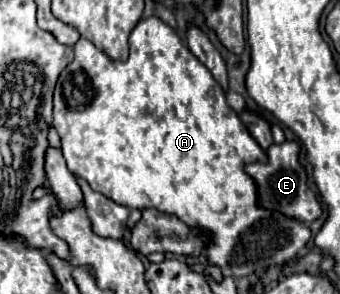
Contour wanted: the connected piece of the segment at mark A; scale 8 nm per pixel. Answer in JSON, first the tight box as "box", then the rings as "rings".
{"box":[52,16,312,278],"rings":[[[156,16],[144,18],[144,22],[140,20],[136,24],[136,28],[132,30],[132,34],[130,34],[130,58],[126,62],[112,60],[104,52],[98,52],[96,46],[90,40],[80,38],[76,42],[74,60],[62,70],[62,74],[56,82],[52,124],[54,124],[54,128],[60,136],[62,154],[64,154],[64,160],[66,160],[70,172],[84,178],[90,184],[92,190],[112,198],[114,202],[120,202],[122,206],[139,210],[145,208],[164,210],[166,214],[176,214],[186,226],[192,226],[192,230],[200,228],[200,230],[208,232],[210,242],[208,242],[208,246],[204,246],[204,258],[208,260],[210,266],[218,266],[222,276],[242,278],[242,276],[250,276],[250,274],[256,274],[256,272],[266,272],[272,266],[284,266],[284,264],[292,262],[298,256],[298,252],[306,246],[306,242],[312,238],[312,232],[304,222],[296,222],[296,218],[288,218],[286,214],[276,214],[276,210],[260,210],[260,206],[256,206],[256,182],[252,182],[252,178],[248,178],[248,174],[244,174],[244,166],[250,164],[250,162],[267,163],[266,151],[260,148],[260,144],[252,138],[252,134],[248,134],[248,130],[240,122],[238,114],[230,110],[224,90],[212,78],[208,68],[182,44],[178,34],[168,24],[160,22],[160,18],[156,18]]]}

